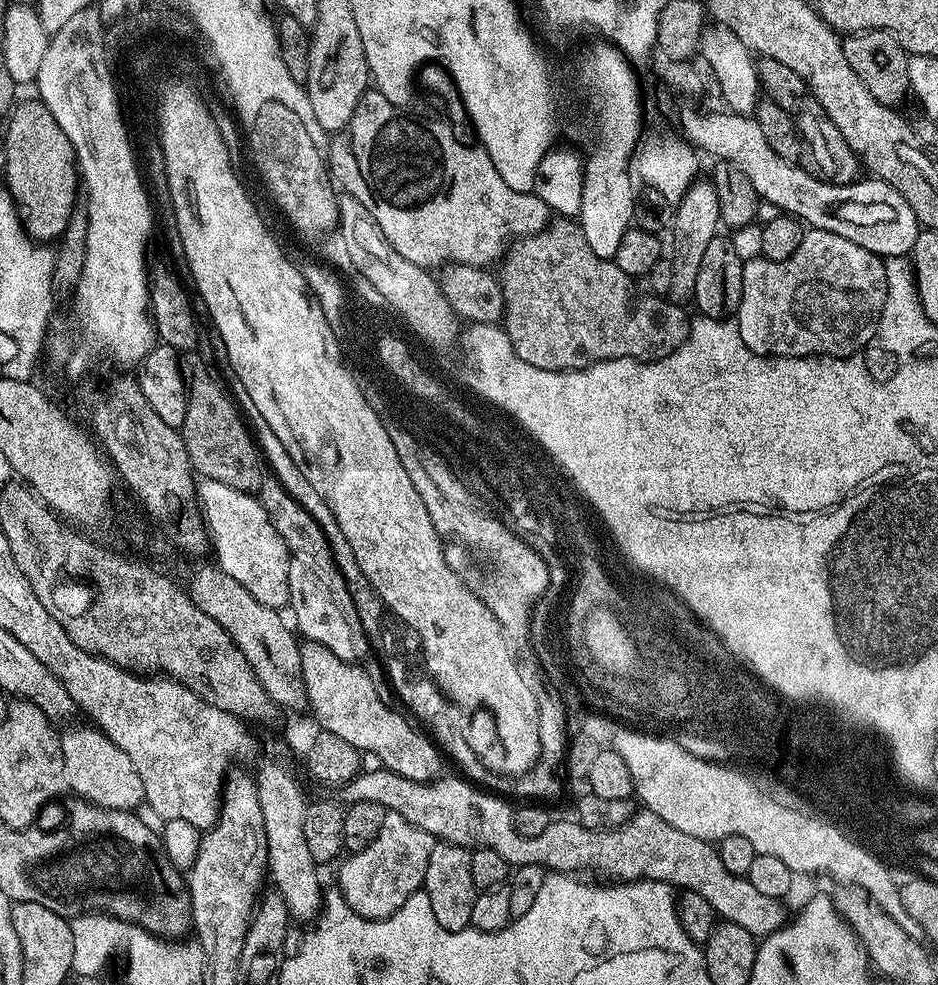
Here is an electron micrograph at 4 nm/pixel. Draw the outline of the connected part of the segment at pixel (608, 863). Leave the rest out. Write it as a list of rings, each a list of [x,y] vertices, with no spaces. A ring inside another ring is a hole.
[[[376,766],[373,772],[367,770],[361,771],[351,782],[343,785],[342,792],[344,792],[345,801],[357,804],[358,802],[378,802],[378,806],[382,806],[385,812],[393,812],[402,818],[406,818],[406,822],[410,822],[414,826],[418,826],[418,830],[426,830],[426,834],[430,834],[433,841],[443,842],[445,844],[457,844],[469,850],[473,848],[489,848],[494,850],[502,858],[506,858],[506,862],[510,866],[521,868],[522,866],[530,866],[531,864],[541,864],[546,870],[551,870],[556,874],[584,874],[580,872],[597,872],[600,876],[608,876],[609,881],[612,882],[631,882],[633,880],[657,880],[663,884],[672,885],[676,890],[687,890],[690,892],[697,892],[702,894],[702,898],[706,898],[706,902],[710,902],[710,906],[714,906],[717,917],[721,921],[729,924],[737,924],[742,926],[742,930],[746,930],[750,935],[757,938],[763,938],[770,935],[771,932],[777,932],[779,928],[783,928],[786,923],[786,916],[784,917],[784,904],[774,898],[766,898],[766,894],[761,894],[757,888],[750,886],[747,876],[739,876],[738,874],[730,874],[730,870],[726,870],[726,866],[722,866],[722,858],[719,851],[709,841],[699,840],[698,838],[690,838],[690,834],[682,834],[682,830],[674,830],[674,826],[670,826],[670,822],[662,822],[662,818],[658,818],[658,814],[647,810],[640,810],[631,816],[625,824],[618,825],[617,828],[602,828],[602,829],[587,829],[577,823],[575,819],[560,820],[560,818],[553,819],[550,826],[546,826],[546,830],[542,830],[542,834],[535,835],[534,838],[526,838],[522,834],[518,834],[516,829],[516,814],[513,805],[508,805],[509,801],[503,795],[493,794],[491,791],[485,790],[483,787],[477,786],[467,778],[461,778],[459,775],[437,778],[428,782],[414,782],[410,778],[402,778],[402,774],[394,774],[388,768],[383,766]]]

